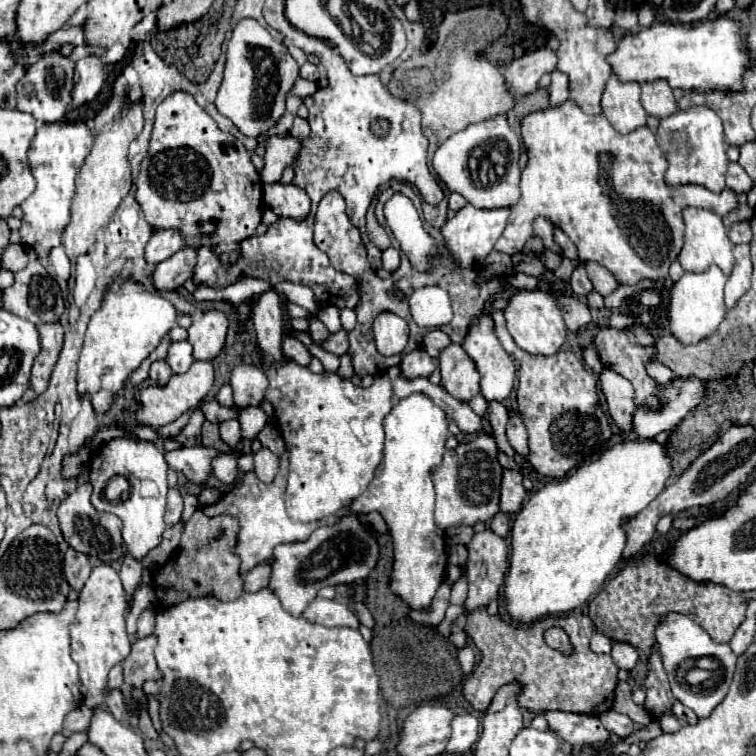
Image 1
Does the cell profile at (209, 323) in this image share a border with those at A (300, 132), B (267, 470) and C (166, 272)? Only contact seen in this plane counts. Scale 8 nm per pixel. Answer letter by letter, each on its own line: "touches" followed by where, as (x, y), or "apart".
A: apart
B: apart
C: apart

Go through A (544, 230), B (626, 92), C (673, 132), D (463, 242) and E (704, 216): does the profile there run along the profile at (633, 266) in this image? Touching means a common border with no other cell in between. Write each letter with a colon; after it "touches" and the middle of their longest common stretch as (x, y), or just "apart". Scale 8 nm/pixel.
A: touches (544, 218)
B: touches (616, 129)
C: touches (681, 184)
D: touches (504, 228)
E: touches (703, 207)

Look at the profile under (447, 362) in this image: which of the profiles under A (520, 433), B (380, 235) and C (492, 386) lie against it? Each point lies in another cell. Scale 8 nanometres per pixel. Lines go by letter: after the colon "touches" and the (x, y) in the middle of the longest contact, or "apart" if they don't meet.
A: apart
B: apart
C: touches (474, 364)

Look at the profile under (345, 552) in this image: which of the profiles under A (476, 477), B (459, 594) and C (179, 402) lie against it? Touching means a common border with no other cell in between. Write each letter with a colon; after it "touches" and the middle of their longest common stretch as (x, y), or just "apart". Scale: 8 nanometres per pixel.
A: apart
B: apart
C: apart

